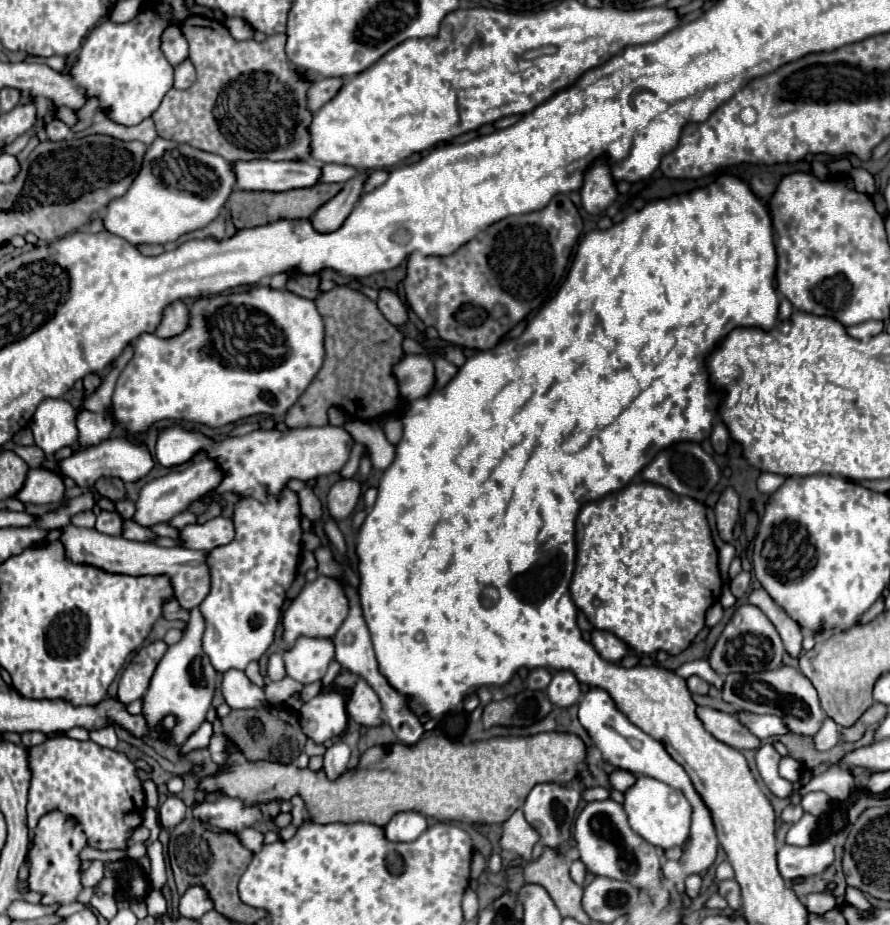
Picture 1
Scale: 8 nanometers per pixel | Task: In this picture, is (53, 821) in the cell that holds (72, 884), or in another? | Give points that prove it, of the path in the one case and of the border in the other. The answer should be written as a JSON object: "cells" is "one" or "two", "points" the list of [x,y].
{"cells":"one","points":[[70,874]]}

